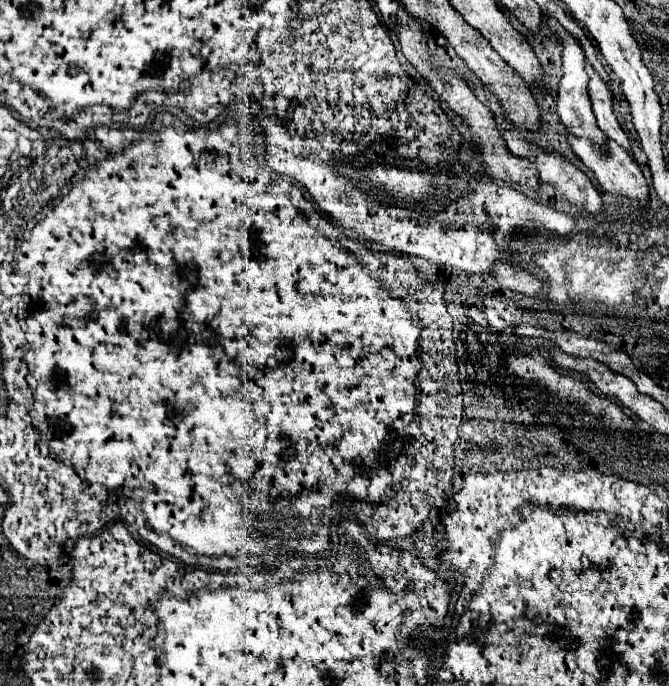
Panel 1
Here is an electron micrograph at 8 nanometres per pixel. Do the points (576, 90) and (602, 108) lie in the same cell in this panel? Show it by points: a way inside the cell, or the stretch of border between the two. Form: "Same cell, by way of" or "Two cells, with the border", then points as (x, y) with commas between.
Two cells, with the border (585, 58), (585, 70), (587, 71), (589, 77), (588, 93), (591, 101), (592, 111), (593, 114), (596, 116), (597, 126), (606, 134), (607, 138)

